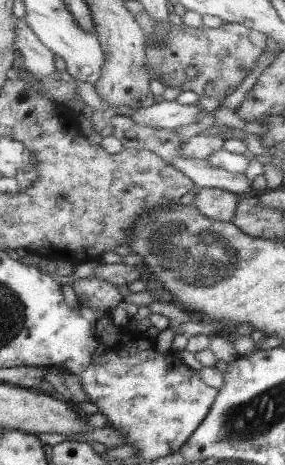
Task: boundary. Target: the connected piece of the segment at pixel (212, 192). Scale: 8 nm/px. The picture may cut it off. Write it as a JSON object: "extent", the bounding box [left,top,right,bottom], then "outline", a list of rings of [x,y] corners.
{"extent":[192,187,239,222],"outline":[[[206,187],[198,189],[192,205],[202,216],[212,220],[231,222],[235,217],[239,199],[237,193]]]}

